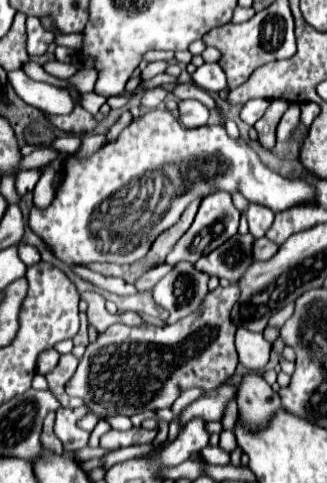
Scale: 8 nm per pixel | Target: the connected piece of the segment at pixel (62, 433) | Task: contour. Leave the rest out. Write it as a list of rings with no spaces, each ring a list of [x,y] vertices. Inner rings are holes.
[[[60,407],[56,411],[56,427],[54,427],[54,431],[56,431],[58,439],[64,443],[66,451],[78,451],[78,449],[86,447],[90,433],[82,431],[76,425],[76,421],[86,413],[88,413],[86,407],[78,407],[78,409],[62,409]]]

